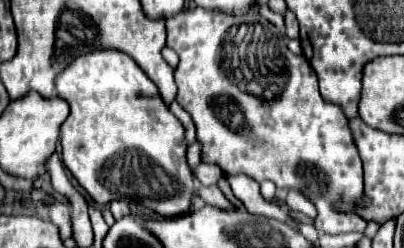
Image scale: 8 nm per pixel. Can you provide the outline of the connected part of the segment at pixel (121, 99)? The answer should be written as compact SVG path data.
M101 48L77 56L57 78L55 90L61 100L71 108L67 120L61 126L63 164L81 184L81 188L99 206L107 206L113 200L125 200L145 206L163 218L183 214L191 208L195 194L193 174L185 160L185 136L179 120L159 98L157 86L145 76L145 72L121 50Z

